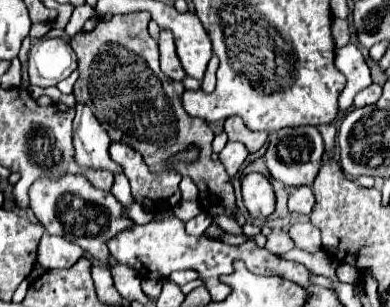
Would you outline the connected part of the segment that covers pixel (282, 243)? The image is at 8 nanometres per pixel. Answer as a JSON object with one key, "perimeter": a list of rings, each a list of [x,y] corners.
{"perimeter":[[[272,230],[268,234],[268,250],[272,254],[282,254],[282,252],[288,252],[292,248],[294,248],[294,242],[288,236],[288,232],[284,232],[284,230]]]}

